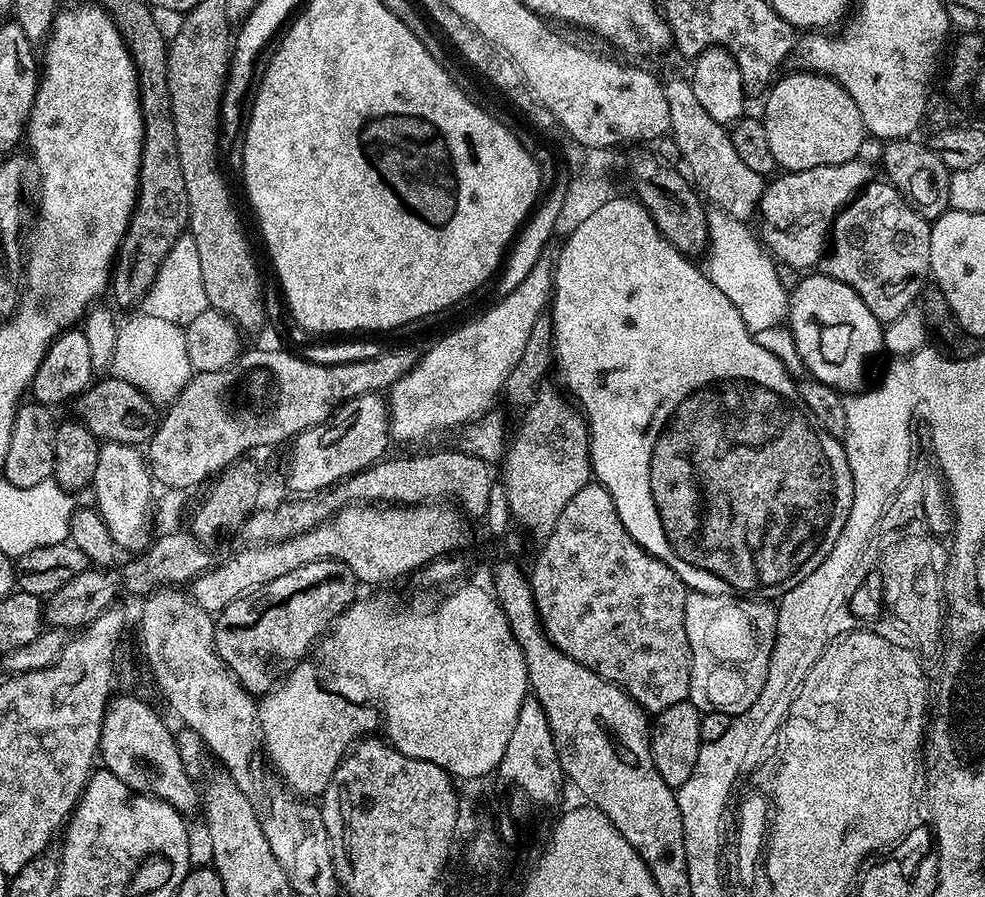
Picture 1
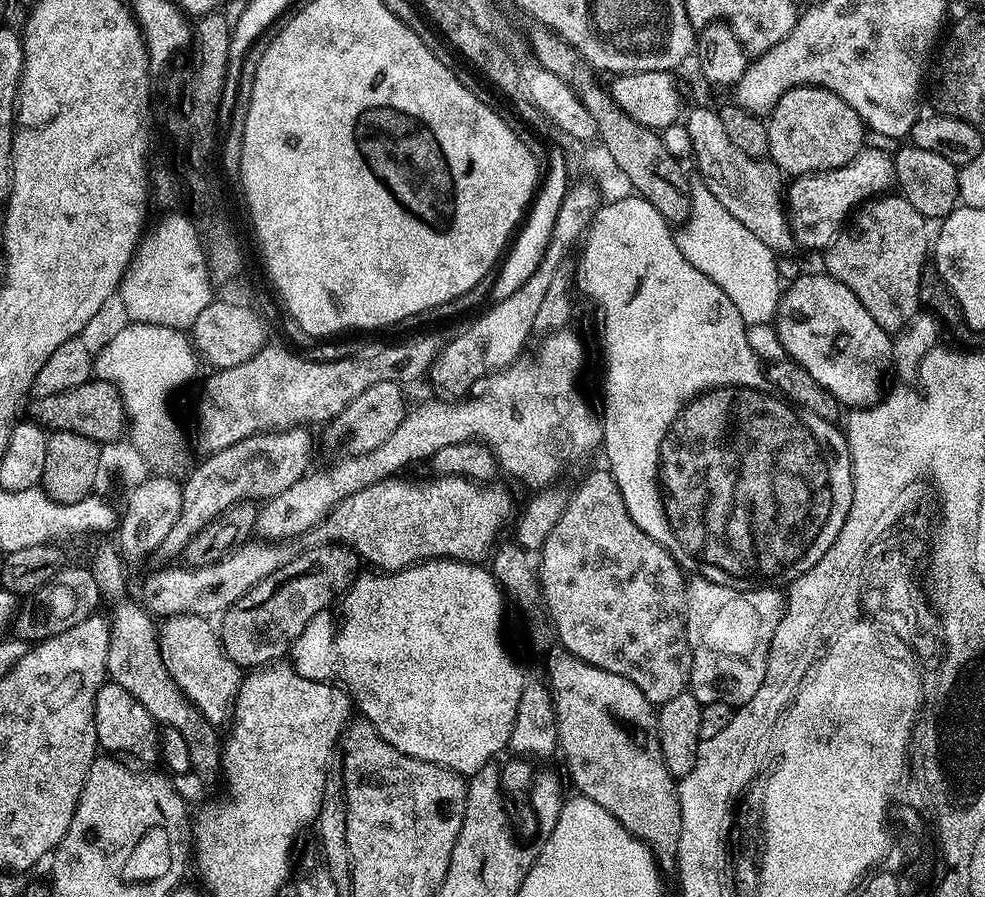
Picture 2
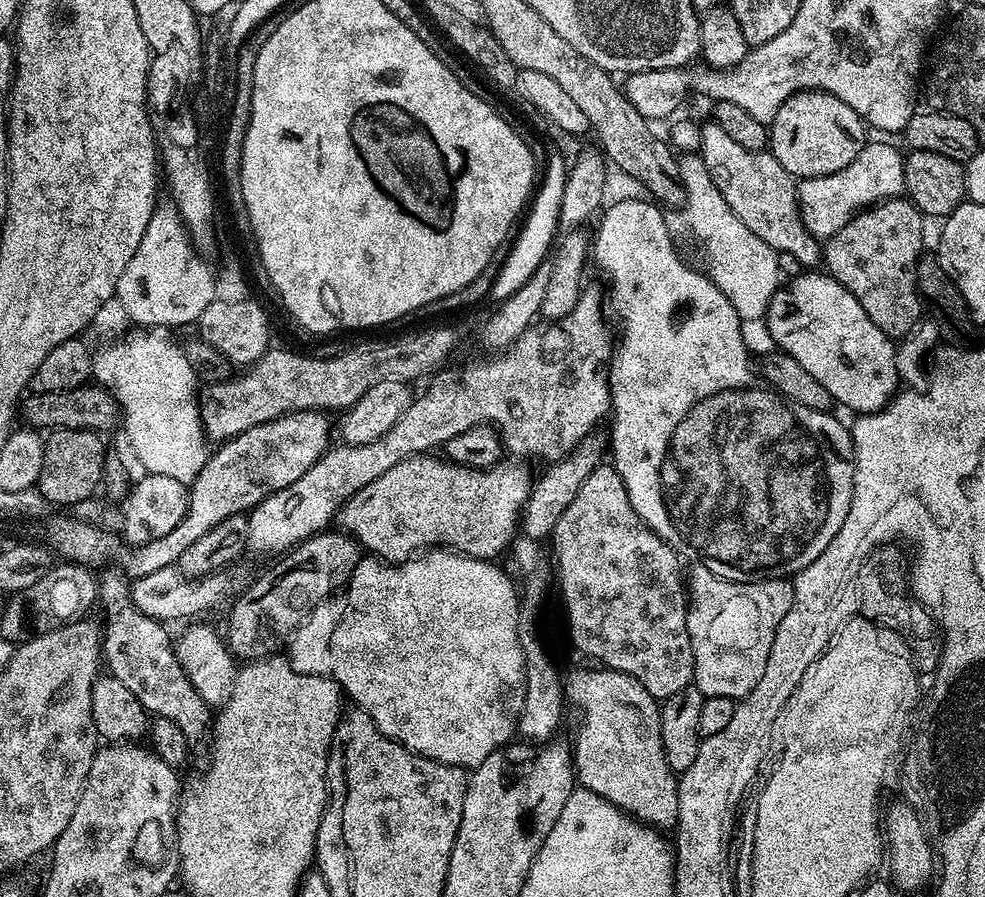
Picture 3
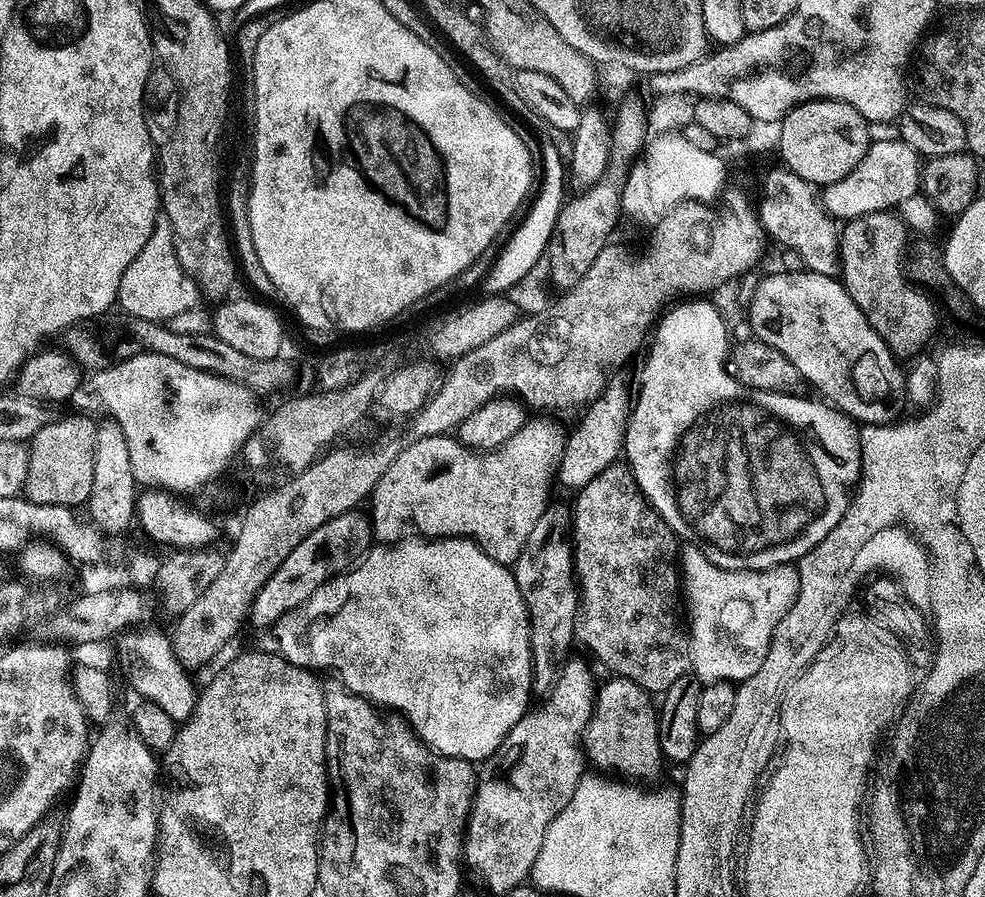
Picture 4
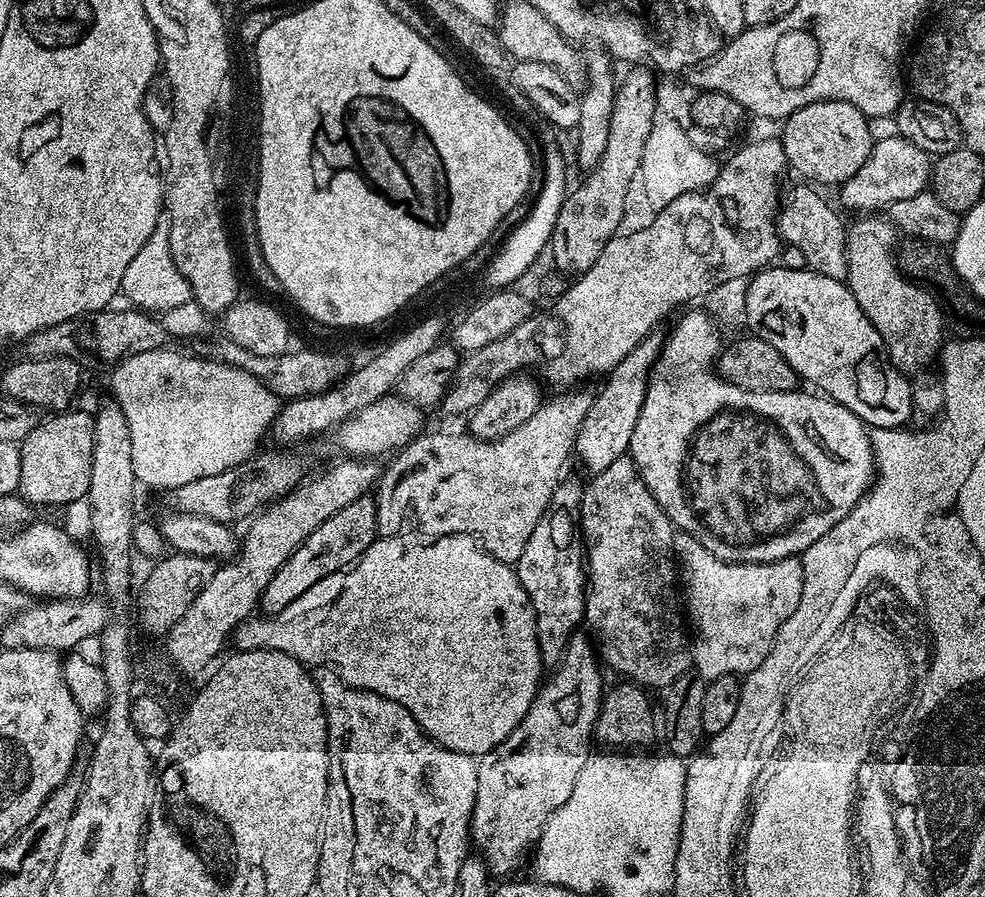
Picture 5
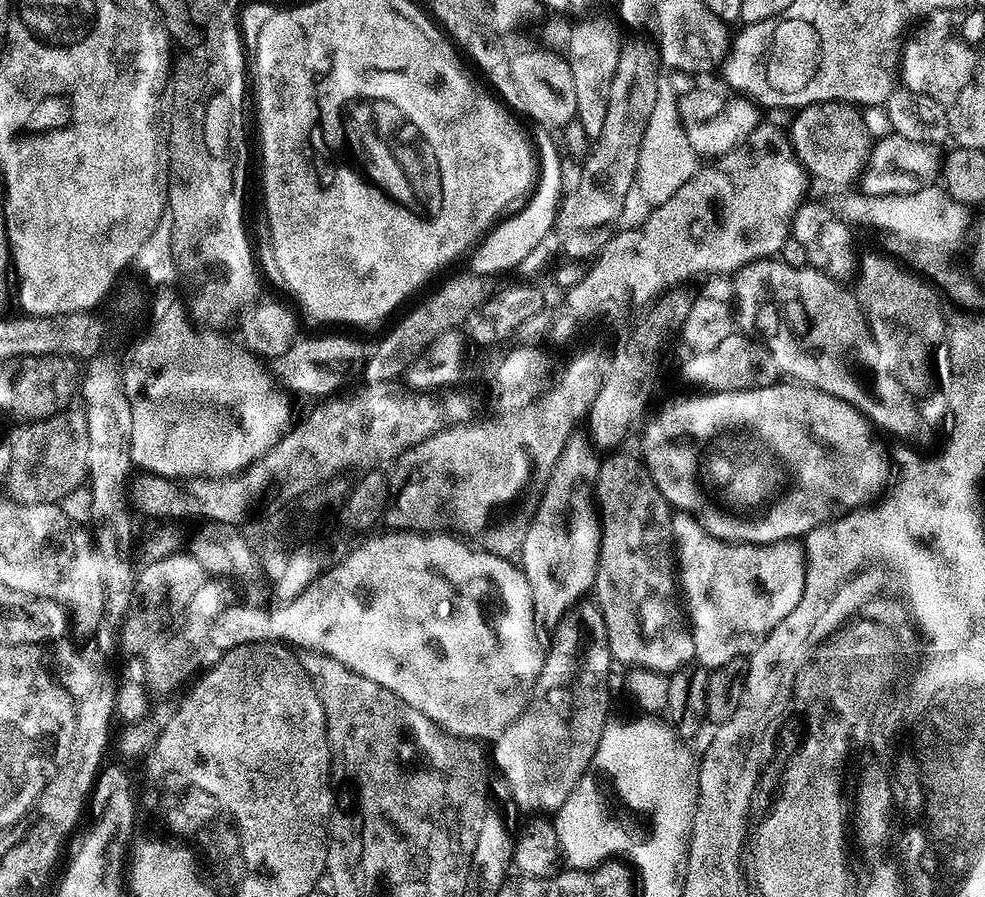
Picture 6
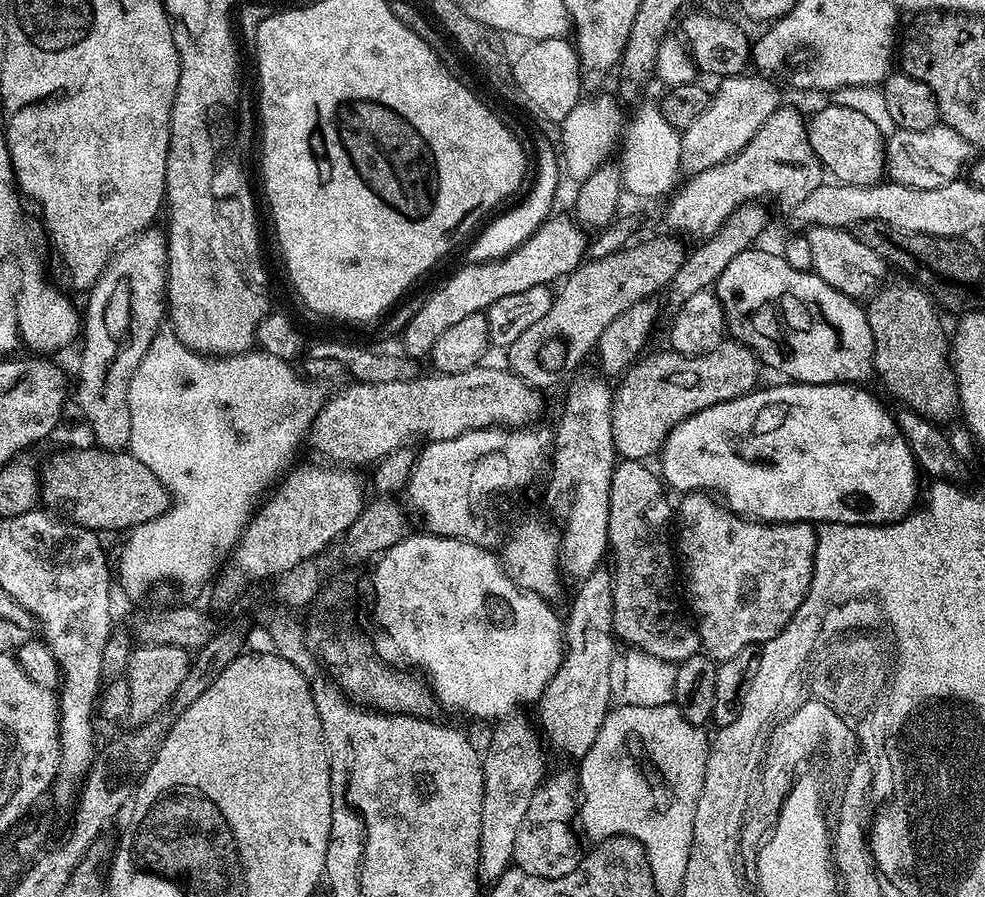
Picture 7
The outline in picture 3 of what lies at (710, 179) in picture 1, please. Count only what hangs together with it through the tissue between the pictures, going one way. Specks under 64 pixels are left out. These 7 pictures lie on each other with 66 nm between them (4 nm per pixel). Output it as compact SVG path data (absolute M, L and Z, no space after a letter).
M714 122L704 124L700 132L698 155L730 210L778 253L794 254L804 266L819 265L822 260L821 241L804 229L800 205L796 202L797 181L782 166L782 162L778 162L771 151L751 152L746 150L746 146L738 146L738 142L734 142L734 138L730 138L730 134Z

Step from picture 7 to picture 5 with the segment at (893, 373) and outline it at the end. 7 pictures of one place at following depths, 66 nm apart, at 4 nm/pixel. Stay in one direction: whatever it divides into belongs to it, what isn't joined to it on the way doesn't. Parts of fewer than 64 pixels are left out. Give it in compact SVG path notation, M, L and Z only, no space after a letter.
M876 214L863 216L866 217L853 224L849 223L846 228L846 283L858 306L862 306L862 314L866 314L874 330L878 330L883 351L892 359L891 363L901 373L912 374L925 363L923 360L928 360L936 351L936 355L941 351L940 335L945 335L946 322L944 324L940 317L940 308L931 296L933 293L900 271L894 255L896 236L898 237L896 225L887 218L879 220Z

